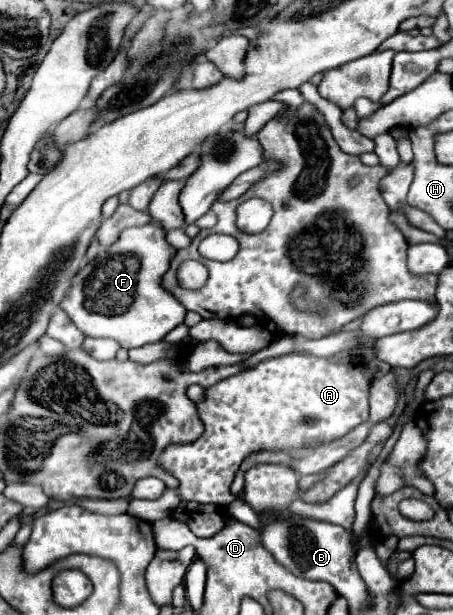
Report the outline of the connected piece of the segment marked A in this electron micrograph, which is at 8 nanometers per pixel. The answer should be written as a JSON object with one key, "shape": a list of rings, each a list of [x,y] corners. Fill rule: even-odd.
{"shape":[[[293,352],[209,386],[205,398],[197,402],[197,412],[205,424],[203,436],[187,444],[169,444],[157,460],[161,470],[179,480],[179,488],[165,490],[159,500],[131,500],[127,514],[155,522],[167,518],[181,500],[227,506],[235,500],[229,494],[233,476],[251,452],[325,444],[367,422],[369,382],[363,366],[333,364],[329,358]]]}

